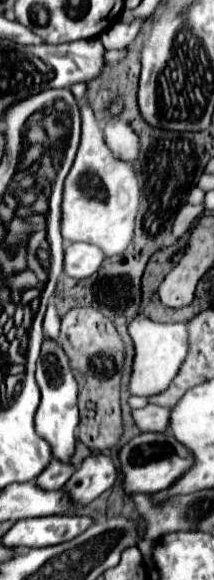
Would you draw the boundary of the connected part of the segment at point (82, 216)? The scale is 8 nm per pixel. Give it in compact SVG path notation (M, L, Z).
M89 105L81 107L81 145L75 163L63 185L61 201L61 235L67 241L85 241L97 245L107 255L127 249L133 239L135 213L139 209L139 183L129 163L119 161L107 149L101 123Z

